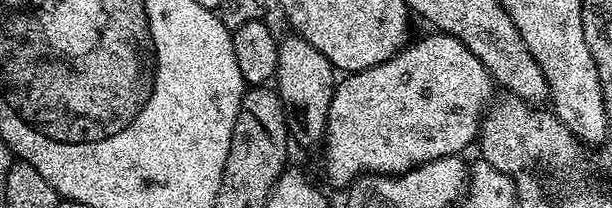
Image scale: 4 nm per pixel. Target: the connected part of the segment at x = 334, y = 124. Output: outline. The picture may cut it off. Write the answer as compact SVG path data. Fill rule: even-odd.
M431 32L428 38L414 42L373 68L348 73L347 79L336 85L327 113L327 147L323 150L323 170L333 185L346 188L364 174L403 174L438 158L458 155L478 139L485 117L483 101L493 87L491 73L452 34Z

